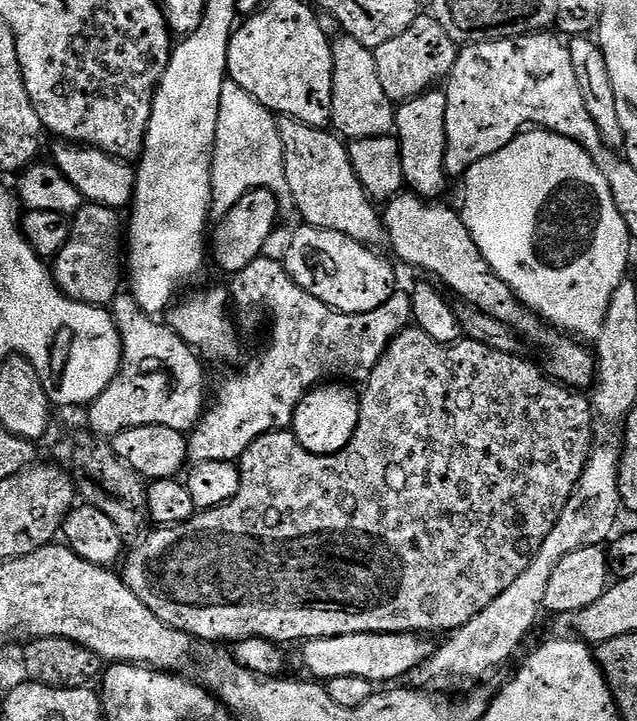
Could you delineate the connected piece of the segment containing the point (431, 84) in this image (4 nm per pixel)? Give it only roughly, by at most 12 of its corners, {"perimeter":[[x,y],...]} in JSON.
{"perimeter":[[420,14],[374,51],[382,90],[403,102],[447,81],[458,45]]}

